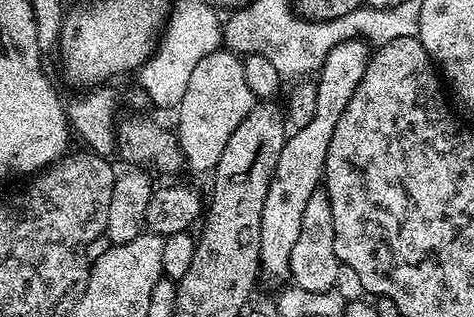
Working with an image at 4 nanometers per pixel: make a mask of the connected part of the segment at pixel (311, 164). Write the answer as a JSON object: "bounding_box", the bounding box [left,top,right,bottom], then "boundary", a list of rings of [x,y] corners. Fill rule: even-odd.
{"bounding_box":[259,38,370,279],"boundary":[[[364,38],[345,40],[335,45],[320,67],[315,79],[319,93],[315,105],[315,117],[311,117],[308,125],[296,128],[286,138],[279,153],[279,161],[275,165],[275,173],[267,185],[267,197],[263,200],[263,217],[259,233],[262,276],[270,275],[273,279],[281,279],[289,275],[291,249],[295,249],[295,240],[299,237],[299,229],[303,225],[303,212],[307,200],[315,188],[322,186],[325,158],[329,142],[335,133],[335,125],[339,125],[343,109],[347,109],[355,89],[359,89],[359,81],[363,81],[363,73],[369,64],[370,54],[370,44]]]}

